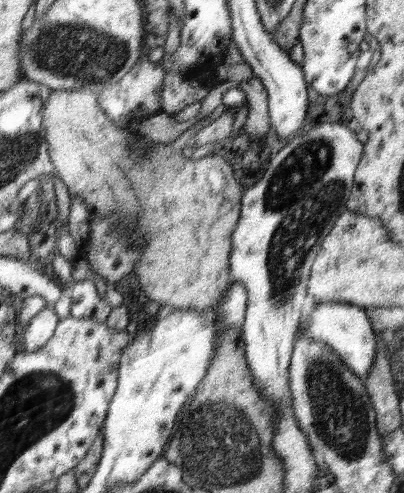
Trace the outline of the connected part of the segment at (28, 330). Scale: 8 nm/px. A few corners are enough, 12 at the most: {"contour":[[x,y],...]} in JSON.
{"contour":[[47,304],[25,326],[23,345],[35,353],[59,324]]}

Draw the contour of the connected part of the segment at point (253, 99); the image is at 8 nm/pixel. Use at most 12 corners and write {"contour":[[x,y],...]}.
{"contour":[[257,77],[240,82],[250,109],[243,130],[264,137],[271,128],[267,90]]}

